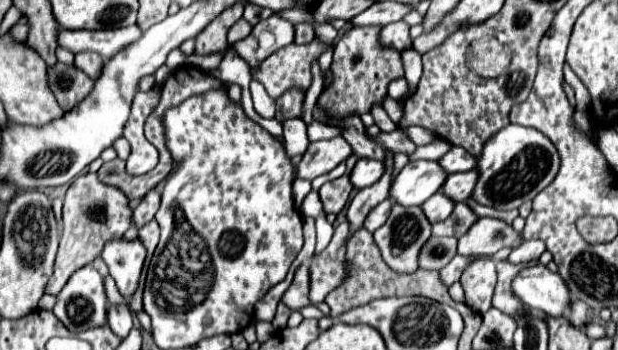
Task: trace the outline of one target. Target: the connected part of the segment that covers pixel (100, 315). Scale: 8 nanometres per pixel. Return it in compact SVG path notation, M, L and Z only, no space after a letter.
M92 264L76 270L56 296L54 314L74 334L106 324L108 300L102 276Z

